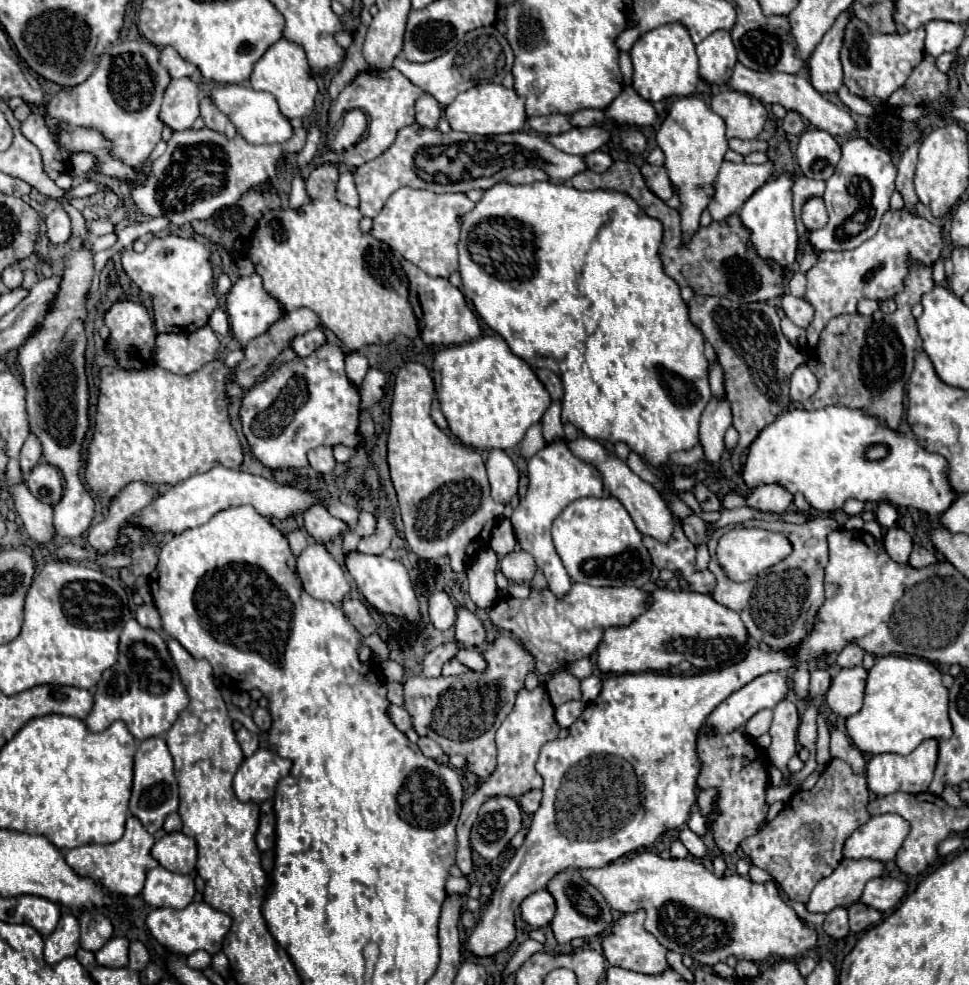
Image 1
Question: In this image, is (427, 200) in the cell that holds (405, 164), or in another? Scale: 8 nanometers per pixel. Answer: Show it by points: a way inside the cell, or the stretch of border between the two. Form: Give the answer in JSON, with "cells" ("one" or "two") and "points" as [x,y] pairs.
{"cells":"two","points":[[373,219],[381,212],[387,199],[397,189],[401,189],[401,187],[428,189],[438,194],[466,192]]}

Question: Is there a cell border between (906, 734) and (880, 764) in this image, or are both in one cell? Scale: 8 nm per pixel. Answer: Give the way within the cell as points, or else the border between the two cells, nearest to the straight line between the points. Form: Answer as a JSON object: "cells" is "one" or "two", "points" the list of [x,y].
{"cells":"two","points":[[869,756],[881,753],[894,753],[905,756],[912,753],[927,739],[939,740]]}

